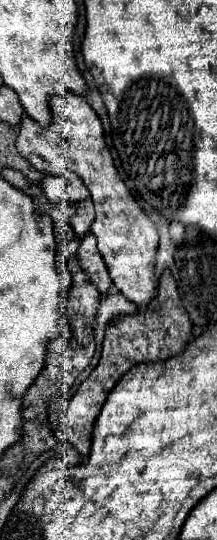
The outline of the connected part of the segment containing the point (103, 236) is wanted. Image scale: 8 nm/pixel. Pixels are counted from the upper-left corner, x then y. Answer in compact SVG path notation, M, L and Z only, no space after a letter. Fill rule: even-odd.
M63 92L51 96L49 104L53 112L53 120L49 126L39 126L35 120L31 120L31 116L23 114L19 124L17 150L33 168L43 174L59 176L65 170L73 170L83 180L95 204L95 222L91 232L97 236L99 252L107 264L111 280L127 300L135 302L139 308L145 308L155 296L153 266L159 242L157 228L139 208L129 188L121 182L105 144L101 120L85 102L85 98L73 92Z

